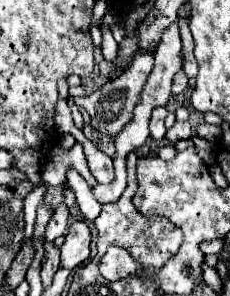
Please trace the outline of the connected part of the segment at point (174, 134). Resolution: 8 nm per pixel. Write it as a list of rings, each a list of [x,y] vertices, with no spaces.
[[[176,121],[175,124],[167,130],[165,137],[170,143],[175,143],[181,139],[192,137],[191,125],[188,121]]]

